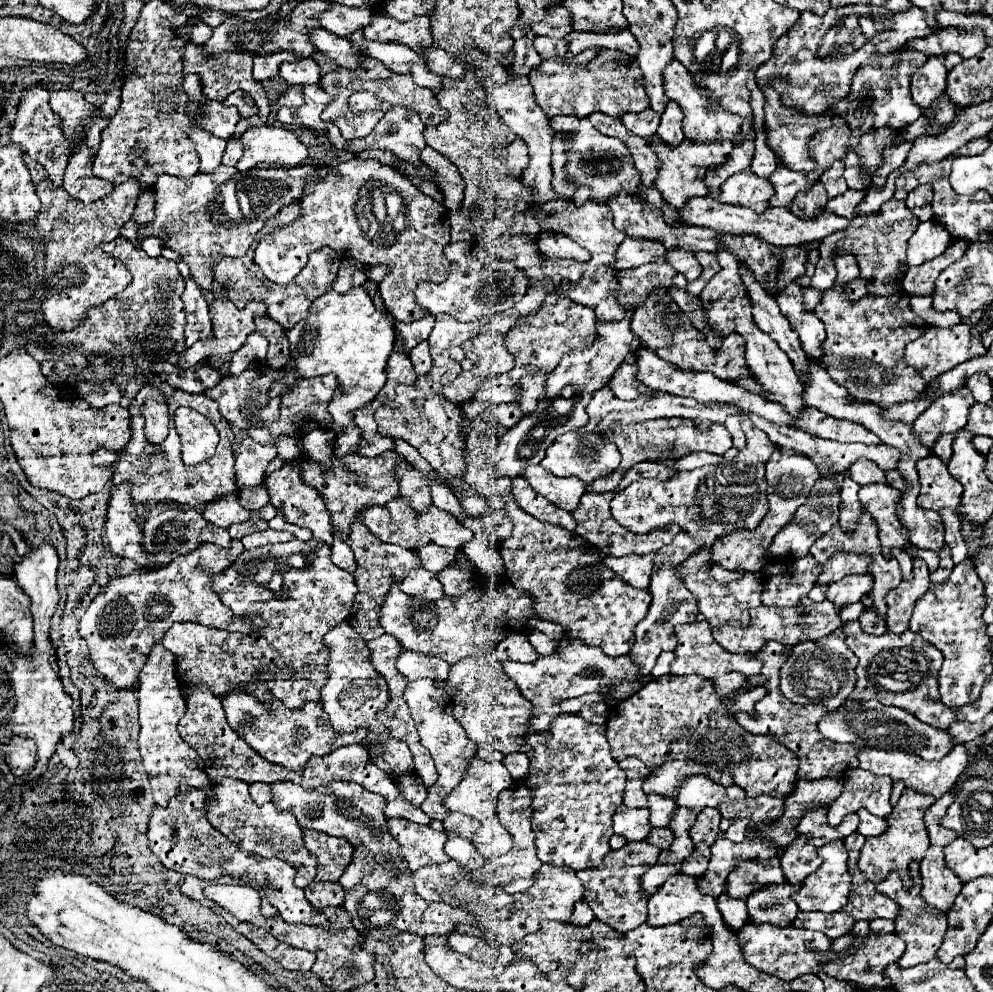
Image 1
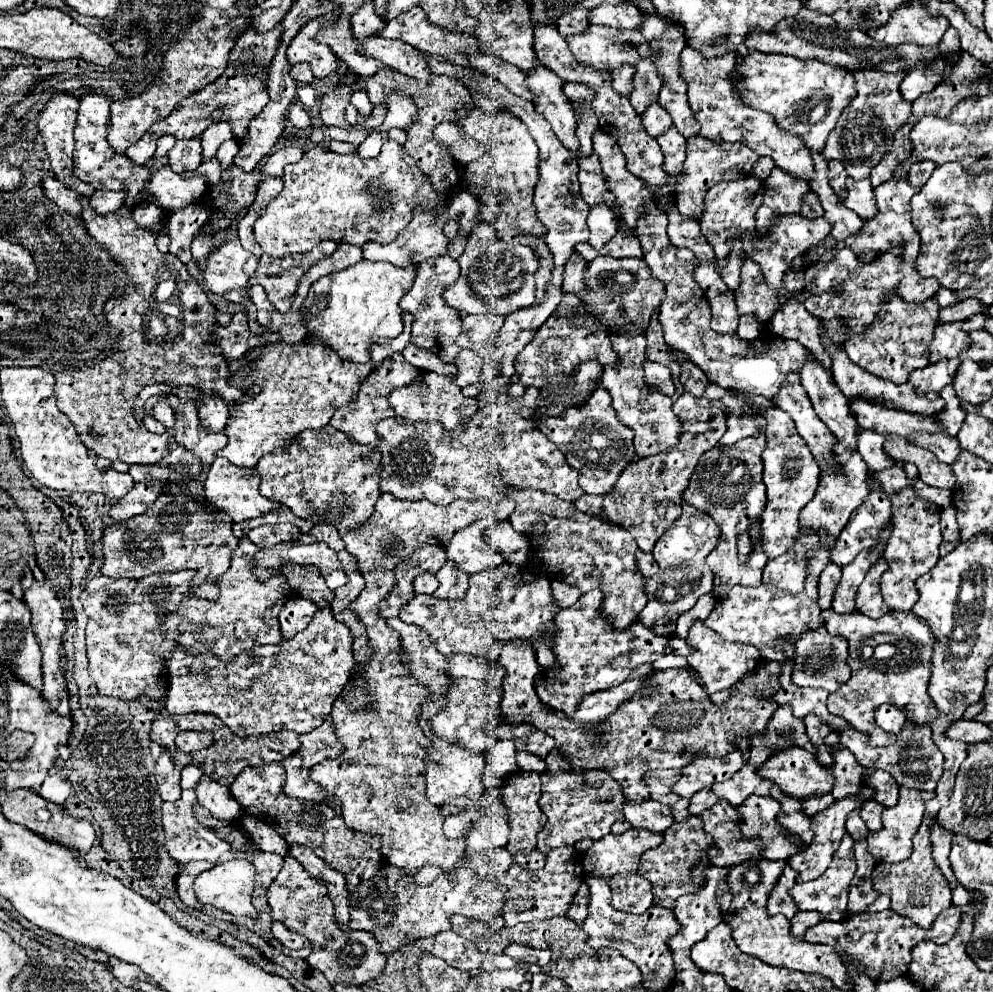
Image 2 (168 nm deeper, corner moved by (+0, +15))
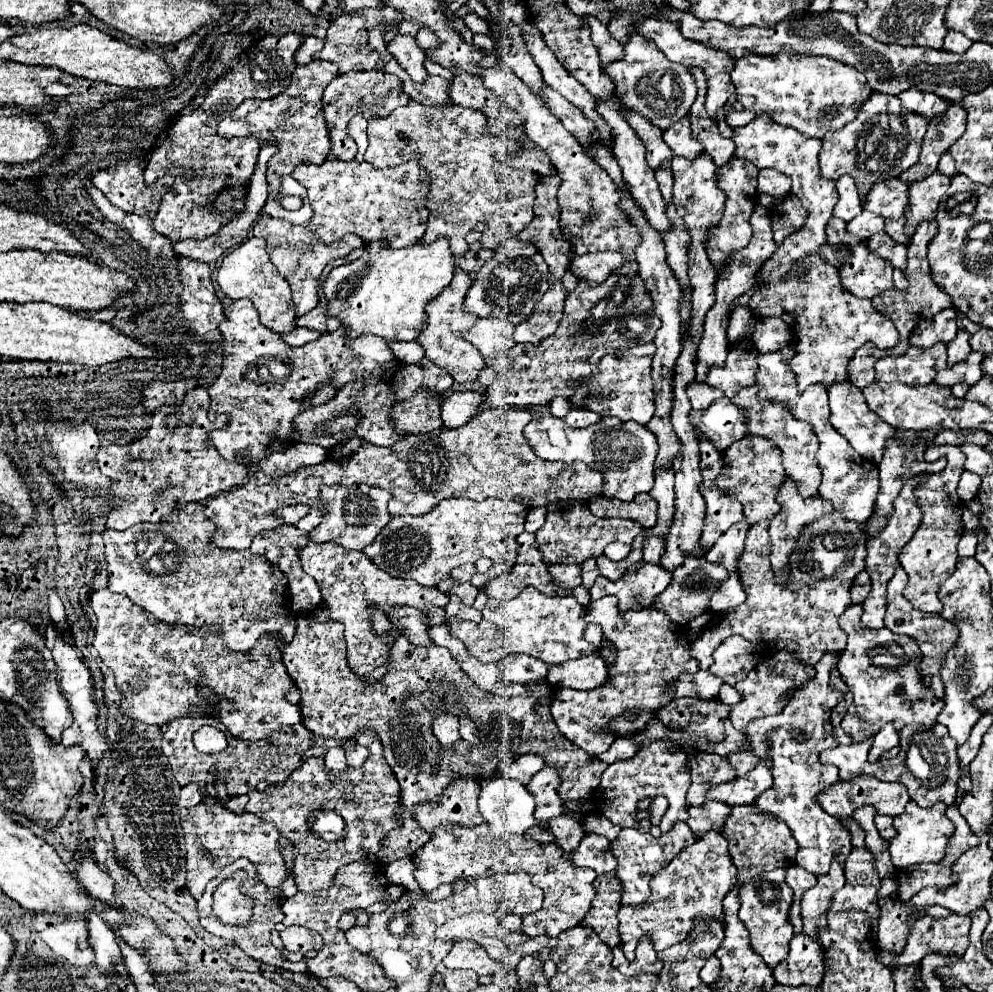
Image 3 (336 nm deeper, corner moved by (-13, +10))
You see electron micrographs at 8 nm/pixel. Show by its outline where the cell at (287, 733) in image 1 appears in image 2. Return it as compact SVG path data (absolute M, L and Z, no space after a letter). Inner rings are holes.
M323 723L321 727L313 729L311 733L301 735L299 741L301 741L299 755L303 757L303 765L307 769L321 763L323 759L333 759L343 753L343 745L335 737L331 723Z

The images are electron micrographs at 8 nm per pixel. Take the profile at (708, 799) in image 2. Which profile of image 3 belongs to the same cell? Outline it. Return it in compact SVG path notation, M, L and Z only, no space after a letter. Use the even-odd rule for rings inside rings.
M762 762L752 770L748 778L738 778L734 782L722 784L714 788L710 796L716 800L724 800L728 806L732 804L752 804L754 798L758 798L766 788L772 786L772 774L770 774L770 764Z

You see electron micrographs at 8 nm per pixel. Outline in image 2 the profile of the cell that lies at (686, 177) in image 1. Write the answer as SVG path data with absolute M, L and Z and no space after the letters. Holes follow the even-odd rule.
M691 137L687 141L687 159L685 159L685 173L681 175L677 185L677 211L681 215L693 217L695 221L699 221L703 217L705 205L705 193L721 181L737 181L741 177L747 177L747 173L751 171L753 163L759 159L757 153L753 153L749 147L745 145L731 145L731 143L721 143L715 145L713 141L705 139L705 137Z

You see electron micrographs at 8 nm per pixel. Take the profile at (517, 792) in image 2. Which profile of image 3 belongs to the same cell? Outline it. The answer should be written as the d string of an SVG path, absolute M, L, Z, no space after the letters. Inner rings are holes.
M552 818L548 822L548 832L556 838L556 848L564 852L574 850L584 836L582 830L578 830L578 822L572 818Z

